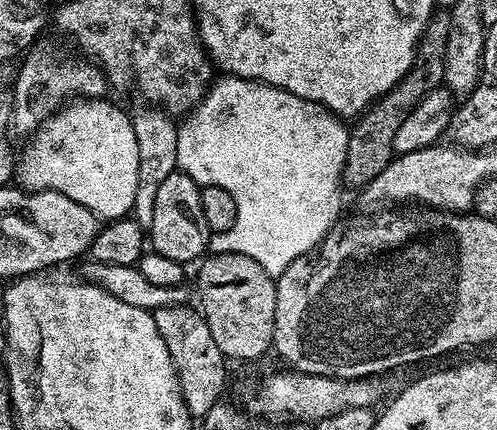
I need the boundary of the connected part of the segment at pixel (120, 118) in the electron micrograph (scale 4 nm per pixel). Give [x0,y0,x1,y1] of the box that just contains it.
[18,98,138,222]

